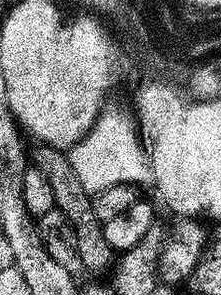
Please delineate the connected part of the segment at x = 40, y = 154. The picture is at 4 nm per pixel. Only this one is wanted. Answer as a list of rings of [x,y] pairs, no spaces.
[[[45,144],[31,145],[28,150],[28,162],[33,169],[38,170],[48,180],[52,188],[52,196],[56,209],[68,220],[72,228],[72,236],[76,236],[76,252],[80,252],[82,270],[91,270],[94,274],[102,274],[110,265],[116,262],[116,251],[110,247],[108,240],[104,240],[102,231],[103,223],[94,211],[94,199],[92,195],[84,190],[76,171],[70,163],[69,153],[57,150],[54,146]]]

